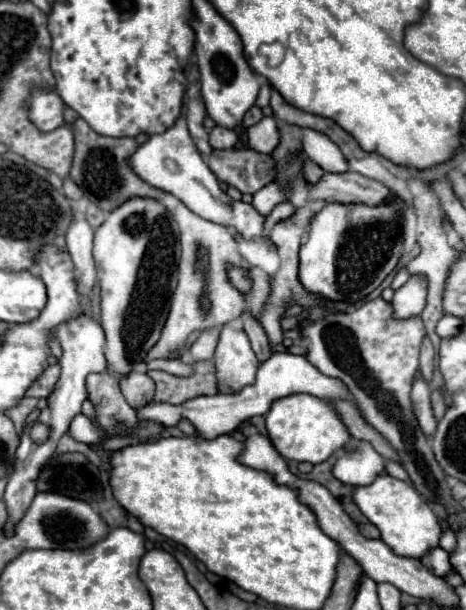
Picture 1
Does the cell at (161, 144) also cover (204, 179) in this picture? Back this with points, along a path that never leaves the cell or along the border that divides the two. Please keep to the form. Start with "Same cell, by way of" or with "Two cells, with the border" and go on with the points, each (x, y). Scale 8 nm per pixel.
Same cell, by way of (184, 160)

